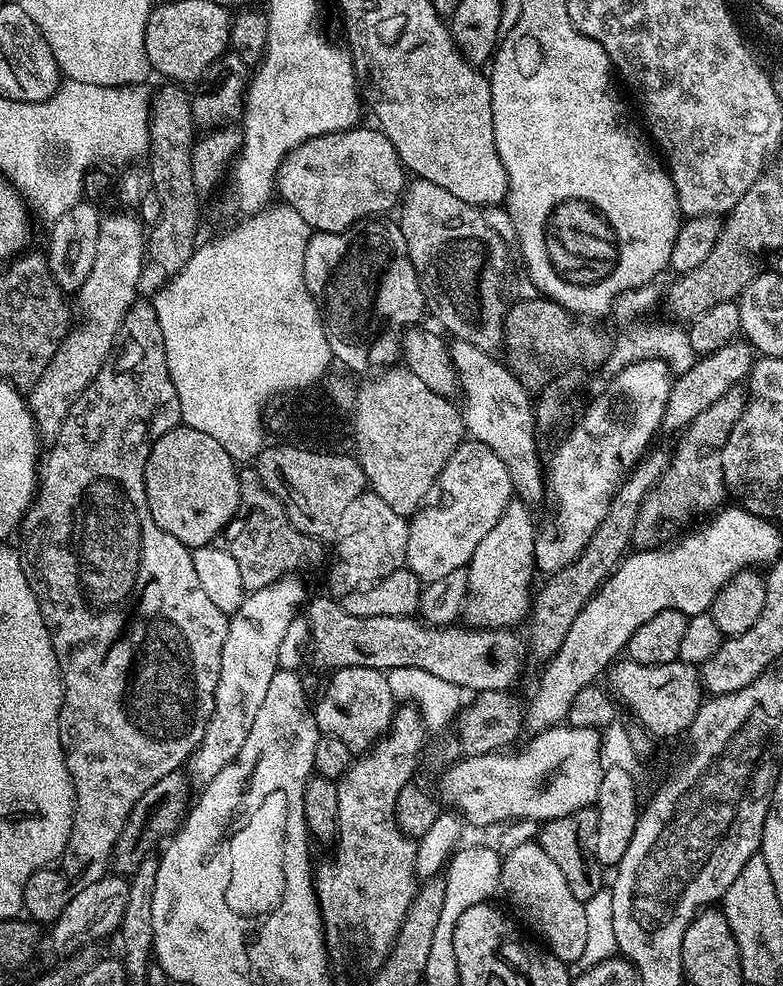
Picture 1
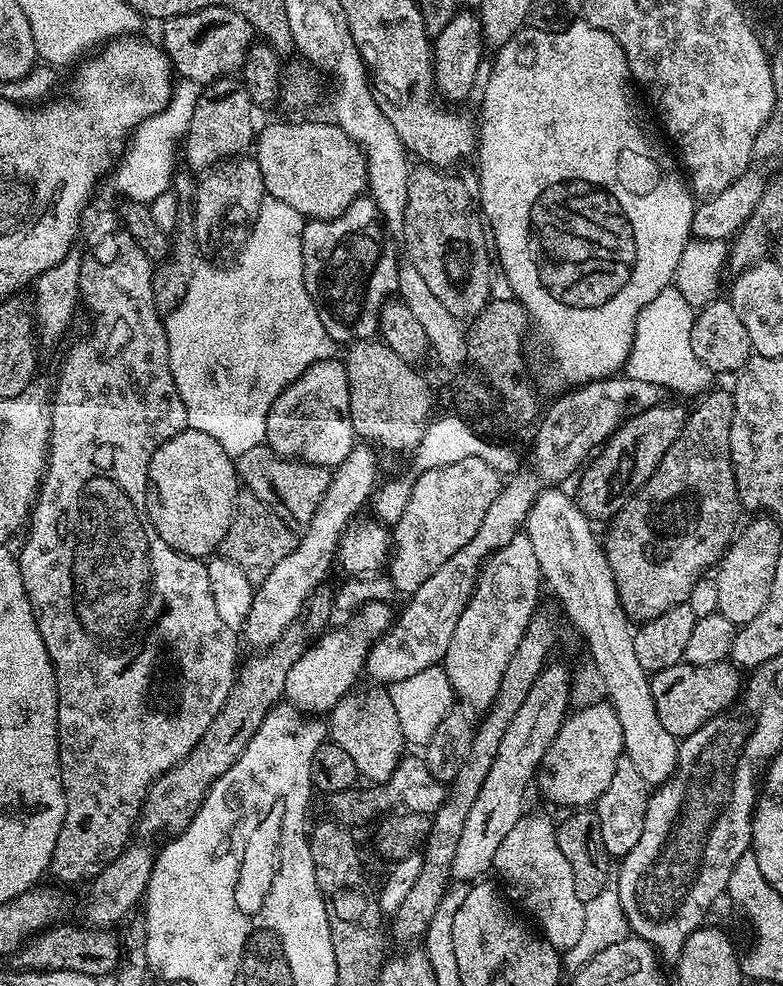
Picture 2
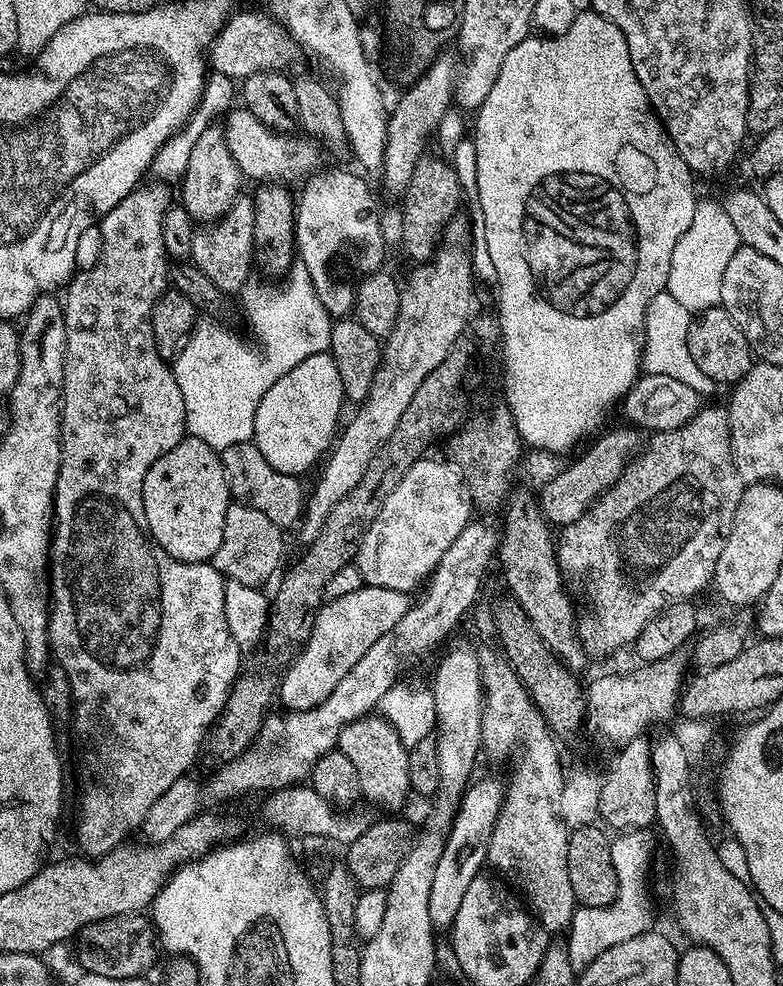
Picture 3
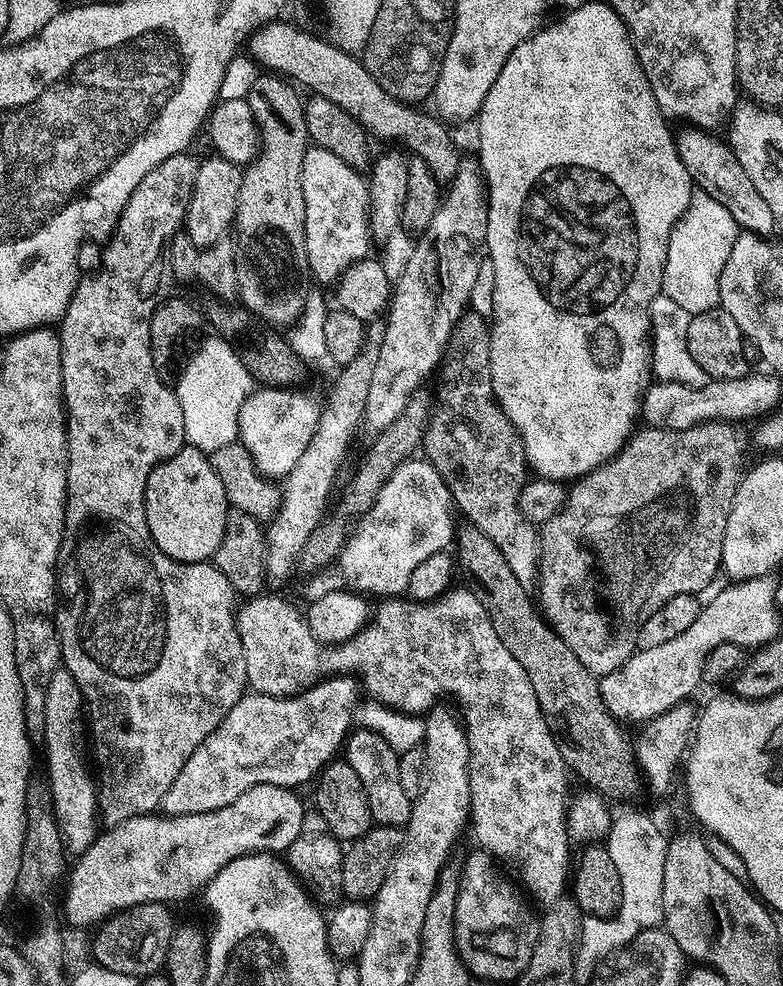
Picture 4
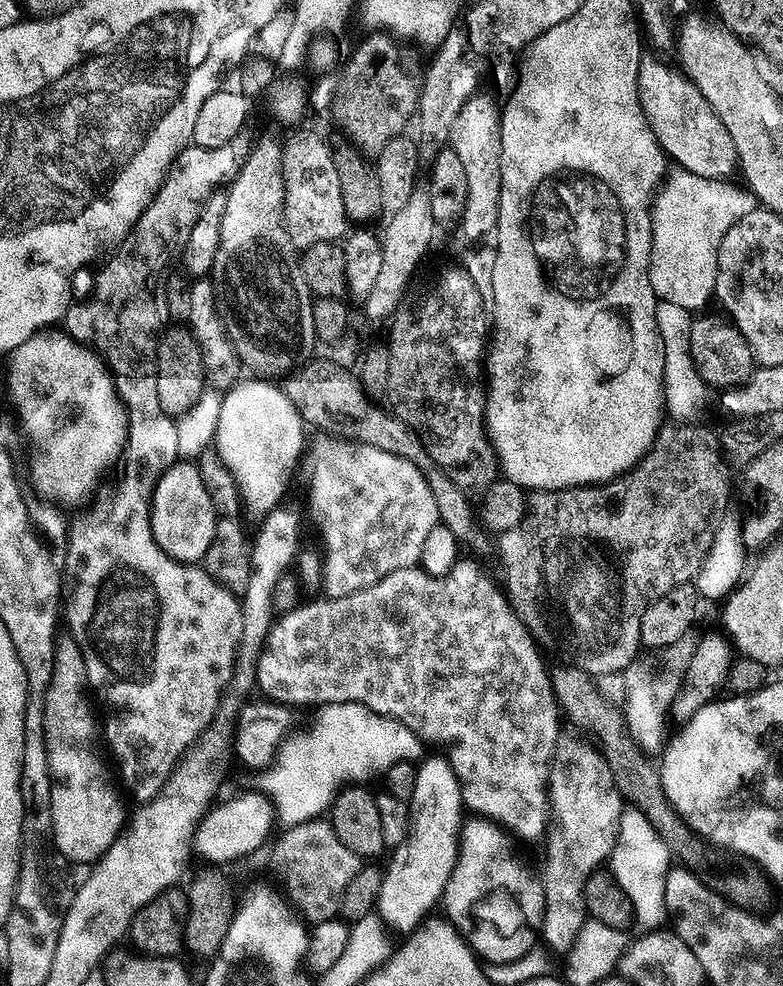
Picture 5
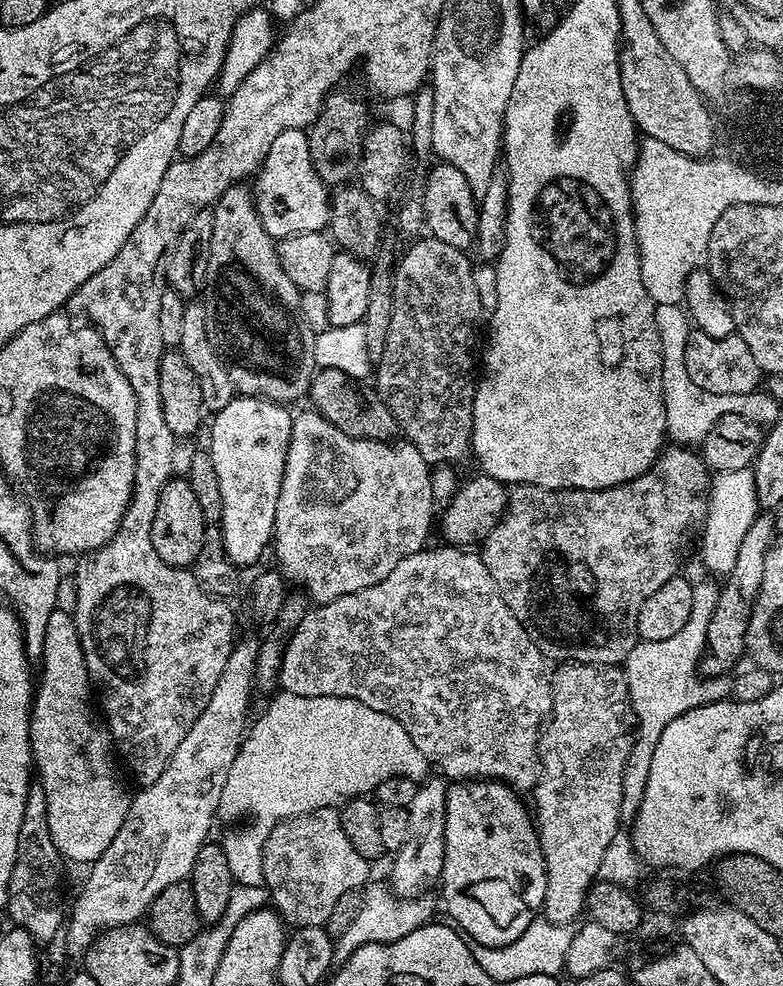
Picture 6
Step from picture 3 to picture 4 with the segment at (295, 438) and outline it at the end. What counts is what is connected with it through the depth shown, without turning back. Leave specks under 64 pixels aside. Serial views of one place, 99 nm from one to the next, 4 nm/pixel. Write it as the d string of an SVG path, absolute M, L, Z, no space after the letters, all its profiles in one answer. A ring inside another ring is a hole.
M257 387L252 395L244 399L244 405L240 407L238 414L238 440L246 446L253 463L261 475L269 478L283 478L290 470L294 470L294 462L302 450L314 438L314 426L320 417L320 408L308 396L303 396L300 390L289 390L286 388Z

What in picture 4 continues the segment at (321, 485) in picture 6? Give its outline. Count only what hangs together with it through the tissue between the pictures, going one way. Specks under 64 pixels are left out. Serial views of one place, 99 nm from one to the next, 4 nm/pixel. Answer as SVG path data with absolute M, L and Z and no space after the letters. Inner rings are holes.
M424 458L405 460L396 467L394 474L390 474L390 478L378 490L370 510L355 521L344 541L344 548L338 557L338 567L344 575L345 585L354 593L369 592L375 598L396 598L407 593L408 580L414 568L425 562L430 555L445 551L453 543L452 512L454 514L452 495L435 466Z

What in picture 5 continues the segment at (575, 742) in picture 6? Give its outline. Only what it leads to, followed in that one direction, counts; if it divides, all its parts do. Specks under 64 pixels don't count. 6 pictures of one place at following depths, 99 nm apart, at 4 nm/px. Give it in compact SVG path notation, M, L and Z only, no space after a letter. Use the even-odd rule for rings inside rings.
M572 744L560 776L548 777L548 802L550 816L560 829L556 840L549 839L548 861L544 864L544 922L542 940L559 954L566 954L578 938L586 919L584 911L584 887L586 878L609 859L616 845L616 824L626 804L620 792L612 785L612 771L608 763L592 747Z

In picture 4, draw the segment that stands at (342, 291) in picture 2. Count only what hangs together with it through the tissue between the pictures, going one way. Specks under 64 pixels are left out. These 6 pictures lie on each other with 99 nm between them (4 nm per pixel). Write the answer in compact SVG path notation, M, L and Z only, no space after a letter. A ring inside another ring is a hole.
M310 146L302 158L302 198L306 202L304 237L308 240L308 270L322 283L331 285L349 265L369 255L368 244L368 185L357 169L332 154L330 150Z

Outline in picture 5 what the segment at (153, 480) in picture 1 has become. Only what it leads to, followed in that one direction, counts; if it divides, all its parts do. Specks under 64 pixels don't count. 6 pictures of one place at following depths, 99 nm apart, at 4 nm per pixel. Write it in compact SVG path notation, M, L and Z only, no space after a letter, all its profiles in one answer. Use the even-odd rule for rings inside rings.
M177 462L170 465L156 481L150 507L154 542L158 542L164 553L182 564L203 561L206 550L210 550L210 542L214 542L218 513L210 490L202 480L199 463Z

